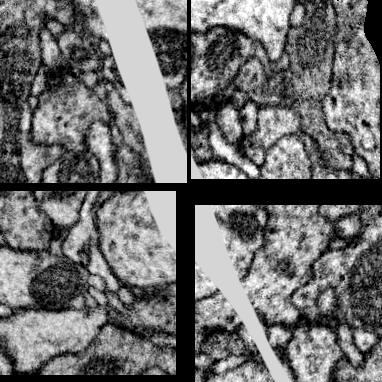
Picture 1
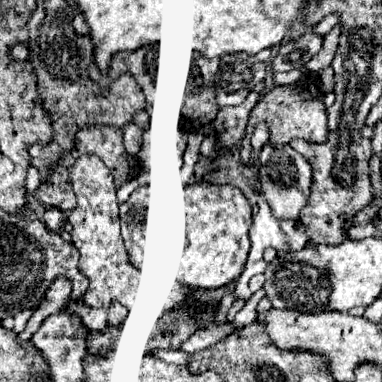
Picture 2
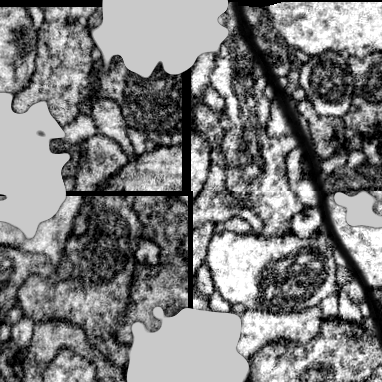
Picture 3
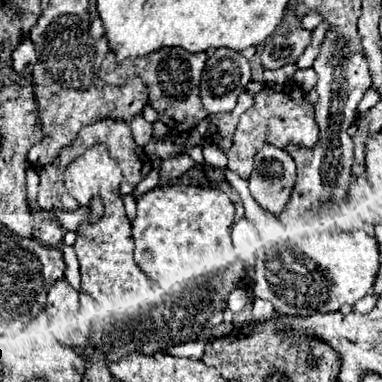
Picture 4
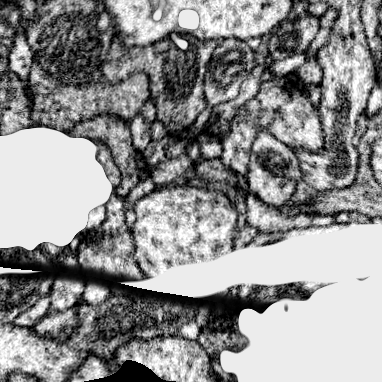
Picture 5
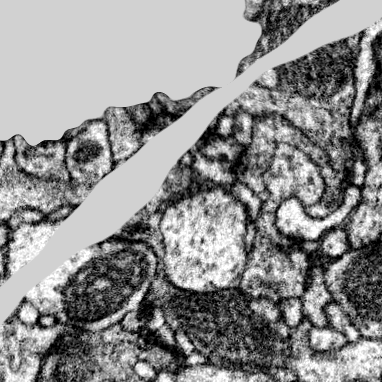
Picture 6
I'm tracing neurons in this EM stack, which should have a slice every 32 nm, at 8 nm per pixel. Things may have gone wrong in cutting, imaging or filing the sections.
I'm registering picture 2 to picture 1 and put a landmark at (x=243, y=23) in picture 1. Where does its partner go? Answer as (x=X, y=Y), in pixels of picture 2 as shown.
(x=139, y=38)

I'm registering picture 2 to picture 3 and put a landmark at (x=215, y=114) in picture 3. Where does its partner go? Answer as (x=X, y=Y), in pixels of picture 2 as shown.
(x=377, y=120)

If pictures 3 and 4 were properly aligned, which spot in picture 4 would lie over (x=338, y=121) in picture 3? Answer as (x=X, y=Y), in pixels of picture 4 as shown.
(x=212, y=116)

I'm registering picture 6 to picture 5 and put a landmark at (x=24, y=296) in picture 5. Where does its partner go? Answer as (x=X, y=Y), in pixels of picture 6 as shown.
(x=359, y=312)

